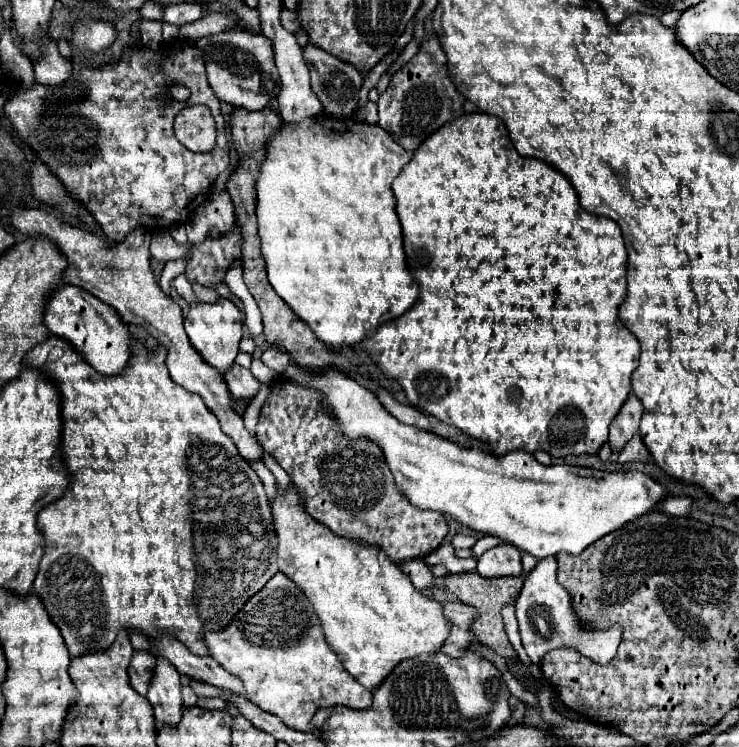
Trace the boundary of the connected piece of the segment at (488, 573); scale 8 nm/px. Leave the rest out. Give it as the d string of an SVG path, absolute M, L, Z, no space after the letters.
M500 543L498 547L486 551L478 559L476 571L482 577L504 577L504 575L522 575L522 561L520 551L508 543Z

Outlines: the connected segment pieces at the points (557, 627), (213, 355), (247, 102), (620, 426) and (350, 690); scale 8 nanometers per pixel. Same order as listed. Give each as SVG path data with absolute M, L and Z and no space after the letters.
M554 557L540 559L538 565L526 575L524 587L520 595L516 597L516 619L520 625L520 635L522 635L522 645L530 657L532 663L538 663L546 651L556 649L556 647L578 647L578 651L592 661L606 665L618 649L622 629L616 625L608 631L596 631L588 633L580 629L576 615L570 607L570 597L568 591L556 581L556 563Z
M218 299L216 303L188 303L184 329L190 343L196 347L206 363L220 369L220 373L230 369L238 355L238 343L242 339L242 313L230 299Z
M226 29L222 33L196 39L194 47L204 55L210 87L220 101L226 101L234 107L264 109L278 97L280 75L274 65L274 49L268 37L252 35L240 29Z
M628 395L622 409L610 423L608 443L614 451L620 451L638 433L638 423L640 423L642 411L644 411L644 407L642 407L640 399L636 399L634 395Z
M276 573L264 585L264 589L252 595L252 599L248 599L248 603L244 603L244 607L236 613L236 619L232 619L224 629L204 633L204 643L210 651L210 657L244 683L244 689L248 691L248 699L252 703L268 713L274 713L282 719L282 723L296 731L312 731L310 719L320 707L346 705L366 709L372 703L372 693L356 679L352 679L352 675L342 667L340 659L330 651L310 601L284 573Z

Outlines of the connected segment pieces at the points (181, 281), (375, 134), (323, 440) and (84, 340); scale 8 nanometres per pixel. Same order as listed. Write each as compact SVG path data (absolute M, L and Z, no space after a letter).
M182 273L182 275L178 275L174 281L172 281L172 285L176 287L176 291L186 299L186 301L196 301L196 295L194 295L194 291L192 291L192 287L190 287L190 283L188 283L188 277Z
M308 117L300 123L282 123L280 129L274 133L274 137L266 143L264 159L258 167L256 175L256 217L258 217L258 233L262 241L262 257L266 261L268 281L274 287L274 291L286 301L286 305L316 333L316 337L330 345L330 347L352 347L360 343L366 335L372 335L378 325L400 317L406 313L416 297L418 297L418 285L414 283L402 249L402 229L400 221L394 209L394 195L392 195L392 181L400 173L400 169L412 159L412 153L400 147L388 131L384 131L380 125L368 125L368 123L356 123L352 119L334 119L334 117Z
M278 377L272 395L262 407L260 421L256 425L256 437L264 451L268 451L280 463L280 467L290 475L292 483L296 483L300 493L304 493L308 513L322 521L326 527L330 527L334 533L364 543L380 545L394 563L426 557L434 549L438 549L442 539L446 537L448 525L444 515L412 507L408 499L402 497L394 487L394 477L384 463L382 451L372 441L346 439L344 435L340 435L338 429L332 425L330 417L326 415L320 403L320 395L316 395L312 389L292 385L290 381Z
M60 285L54 289L44 307L44 325L50 329L52 335L62 335L76 345L76 351L96 367L96 371L104 375L116 375L124 369L130 357L130 331L128 325L122 323L120 315L104 305L100 299L92 297L88 291L74 287L74 285Z

